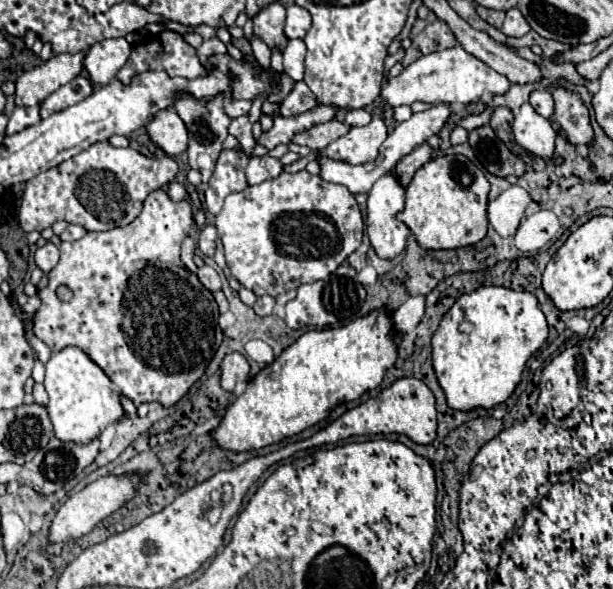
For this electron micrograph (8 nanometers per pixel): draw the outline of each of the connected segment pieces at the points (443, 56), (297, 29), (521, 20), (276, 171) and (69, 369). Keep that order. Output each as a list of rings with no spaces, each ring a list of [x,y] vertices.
[[[461,45],[437,53],[429,53],[395,77],[389,79],[389,83],[381,89],[381,99],[391,105],[411,105],[415,101],[425,101],[425,103],[473,103],[479,101],[483,91],[491,91],[495,95],[503,95],[509,89],[509,79],[493,71],[489,65],[467,53]]]
[[[289,3],[287,5],[287,21],[285,21],[285,35],[289,39],[303,39],[311,27],[311,15],[307,9]]]
[[[509,9],[507,11],[507,17],[505,17],[505,23],[501,27],[501,31],[509,37],[523,37],[525,33],[529,33],[529,23],[525,21],[525,17],[521,15],[519,9]]]
[[[263,155],[263,157],[251,157],[249,159],[249,165],[245,169],[247,173],[247,181],[251,185],[257,185],[257,183],[263,183],[267,179],[275,179],[283,173],[283,163],[279,159],[273,159],[269,155]]]
[[[65,347],[63,351],[51,355],[47,361],[45,389],[49,393],[47,411],[55,427],[55,437],[59,441],[85,445],[97,439],[107,425],[117,423],[125,413],[113,381],[77,347]]]

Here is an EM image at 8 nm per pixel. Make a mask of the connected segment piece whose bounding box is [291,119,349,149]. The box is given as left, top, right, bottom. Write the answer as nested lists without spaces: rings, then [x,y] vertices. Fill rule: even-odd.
[[[331,119],[327,123],[319,123],[313,125],[301,133],[297,133],[291,141],[297,145],[307,145],[309,149],[325,149],[331,141],[339,139],[341,135],[345,135],[349,131],[349,127],[337,119]]]

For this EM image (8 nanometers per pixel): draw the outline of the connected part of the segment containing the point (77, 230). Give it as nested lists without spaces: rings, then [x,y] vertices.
[[[69,225],[59,237],[61,237],[61,241],[75,241],[75,239],[81,239],[85,233],[87,231],[81,225]]]

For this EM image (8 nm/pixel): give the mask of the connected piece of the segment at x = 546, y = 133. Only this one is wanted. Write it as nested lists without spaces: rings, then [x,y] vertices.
[[[523,103],[513,121],[515,141],[529,153],[549,159],[555,151],[555,129],[529,103]]]

